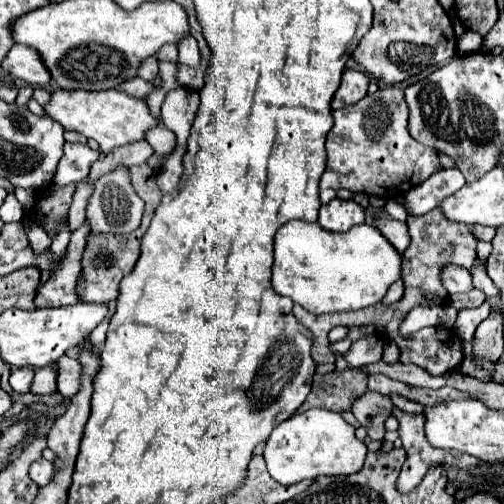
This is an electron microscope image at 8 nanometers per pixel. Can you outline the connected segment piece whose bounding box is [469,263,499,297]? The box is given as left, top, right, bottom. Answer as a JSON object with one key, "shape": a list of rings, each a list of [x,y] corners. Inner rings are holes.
{"shape":[[[475,263],[469,271],[471,271],[471,275],[473,275],[473,285],[475,285],[475,289],[483,291],[487,297],[497,297],[497,295],[499,295],[499,287],[489,279],[489,275],[487,275],[485,269],[483,269],[483,265]]]}

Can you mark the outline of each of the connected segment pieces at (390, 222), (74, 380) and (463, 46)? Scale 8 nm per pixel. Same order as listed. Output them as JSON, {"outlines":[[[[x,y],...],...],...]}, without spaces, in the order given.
{"outlines":[[[[375,213],[375,227],[383,233],[383,237],[399,251],[403,253],[411,241],[409,231],[407,231],[407,223],[405,221],[397,221],[393,217],[389,217],[389,213]]],[[[69,357],[57,361],[57,391],[63,397],[73,397],[79,391],[79,363]]],[[[465,31],[459,41],[457,41],[457,49],[461,53],[471,53],[471,51],[479,51],[483,45],[483,37],[479,33],[473,33],[473,31]]]]}

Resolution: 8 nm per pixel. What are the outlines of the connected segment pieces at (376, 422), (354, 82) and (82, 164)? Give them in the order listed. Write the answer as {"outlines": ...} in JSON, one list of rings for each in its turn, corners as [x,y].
{"outlines":[[[[367,391],[363,397],[355,401],[351,411],[361,423],[361,427],[367,429],[369,439],[381,441],[385,437],[385,419],[393,411],[393,403],[389,397],[383,397],[375,391]]],[[[345,69],[343,71],[343,79],[341,79],[341,87],[333,95],[331,107],[333,109],[341,109],[345,105],[357,103],[359,99],[363,99],[367,95],[367,85],[369,85],[369,77],[367,75],[363,75],[361,71]]],[[[65,143],[63,147],[63,157],[59,161],[57,173],[55,173],[55,183],[59,185],[69,185],[69,183],[79,183],[89,175],[89,169],[93,161],[97,161],[99,151],[93,151],[89,145],[83,143]]]]}

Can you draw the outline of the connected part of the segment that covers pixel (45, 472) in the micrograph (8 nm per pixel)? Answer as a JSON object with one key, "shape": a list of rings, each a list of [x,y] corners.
{"shape":[[[39,459],[35,463],[31,463],[31,469],[29,469],[29,477],[39,485],[39,487],[45,487],[53,481],[55,477],[55,465],[51,461],[45,461],[45,459]]]}

